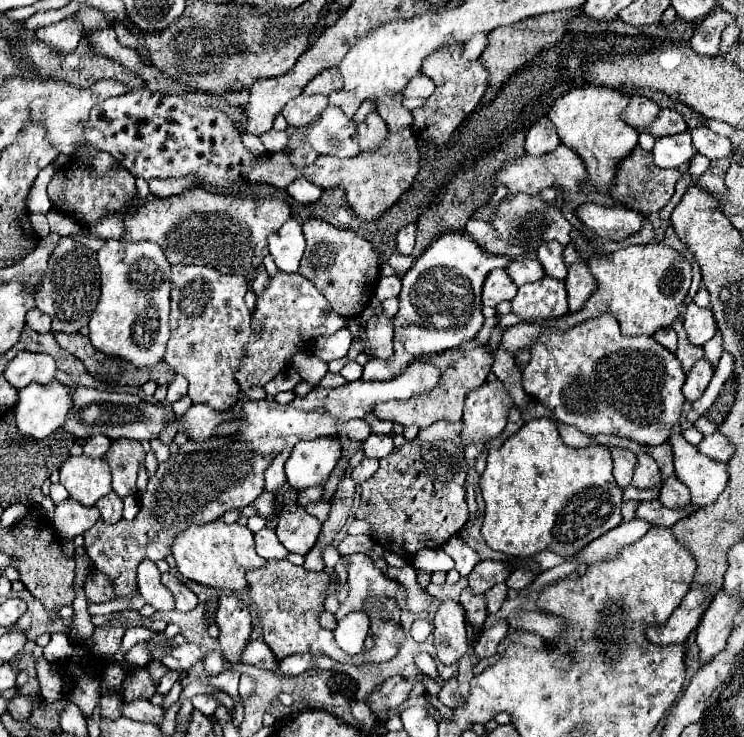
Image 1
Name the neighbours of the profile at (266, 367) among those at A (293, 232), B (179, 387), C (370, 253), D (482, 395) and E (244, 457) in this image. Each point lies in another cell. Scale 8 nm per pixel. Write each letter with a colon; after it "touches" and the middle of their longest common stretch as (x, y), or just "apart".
A: touches (288, 272)
B: apart
C: touches (322, 295)
D: apart
E: apart

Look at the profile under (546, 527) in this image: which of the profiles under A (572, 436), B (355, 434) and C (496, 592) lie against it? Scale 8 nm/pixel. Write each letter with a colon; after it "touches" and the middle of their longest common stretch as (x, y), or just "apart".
A: touches (568, 444)
B: apart
C: apart

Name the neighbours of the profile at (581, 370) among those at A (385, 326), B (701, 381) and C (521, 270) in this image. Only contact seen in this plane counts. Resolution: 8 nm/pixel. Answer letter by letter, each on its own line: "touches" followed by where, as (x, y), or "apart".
A: apart
B: touches (682, 388)
C: apart

